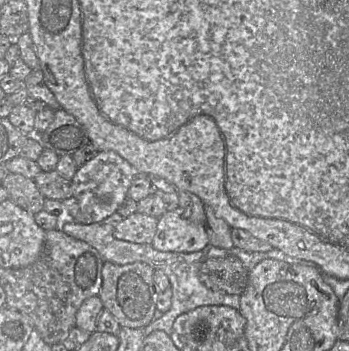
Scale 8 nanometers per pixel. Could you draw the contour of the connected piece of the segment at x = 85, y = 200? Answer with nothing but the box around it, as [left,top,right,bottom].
[72,151,139,225]

